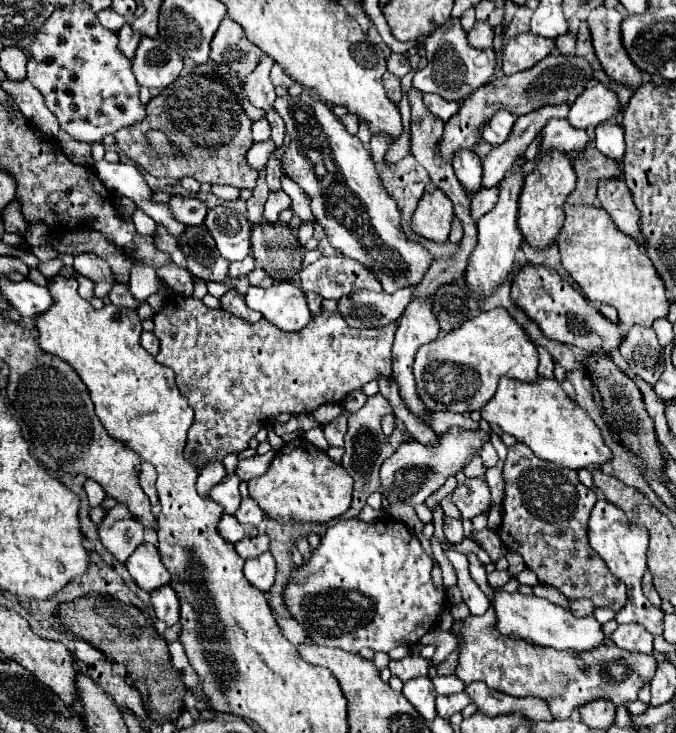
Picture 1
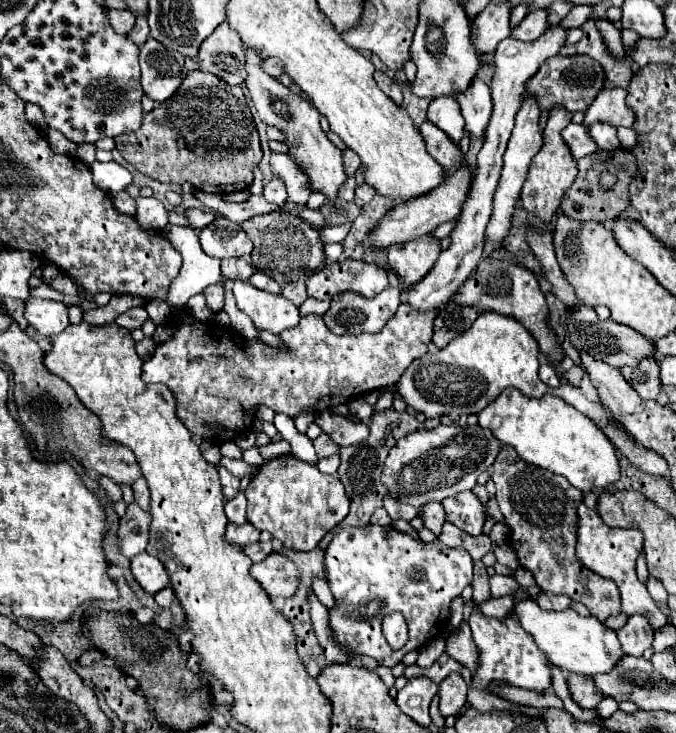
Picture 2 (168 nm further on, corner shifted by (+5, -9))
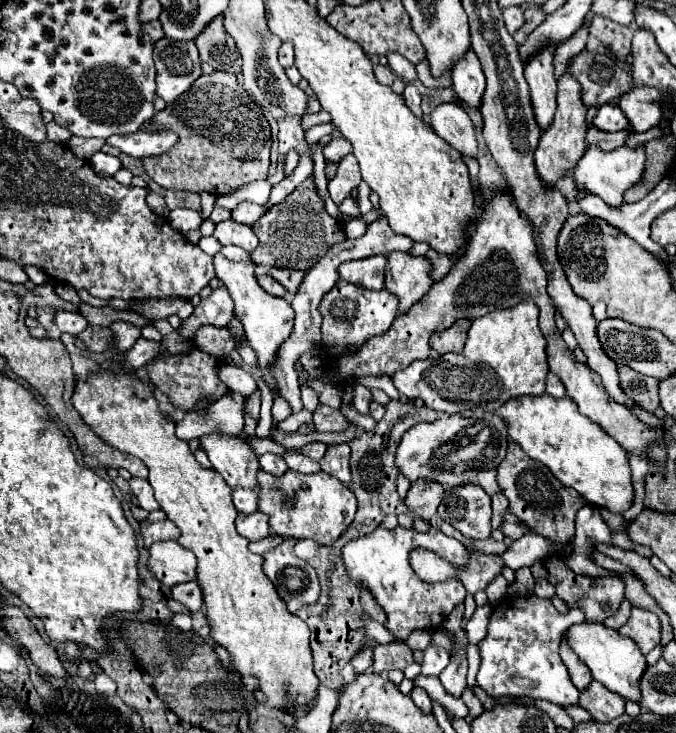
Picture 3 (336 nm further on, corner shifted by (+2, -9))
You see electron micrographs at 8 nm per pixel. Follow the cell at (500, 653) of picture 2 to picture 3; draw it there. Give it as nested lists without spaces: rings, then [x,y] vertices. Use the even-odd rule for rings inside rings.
[[[529,594],[523,598],[515,596],[515,600],[507,598],[507,604],[495,606],[487,636],[479,642],[479,658],[481,658],[481,666],[477,672],[479,688],[483,688],[489,696],[527,696],[533,700],[547,700],[559,706],[577,706],[579,690],[571,682],[569,672],[559,656],[559,642],[561,642],[561,634],[579,622],[585,622],[583,612],[579,612],[579,608],[573,608],[567,614],[561,614],[555,610],[551,600],[539,598],[535,594]]]

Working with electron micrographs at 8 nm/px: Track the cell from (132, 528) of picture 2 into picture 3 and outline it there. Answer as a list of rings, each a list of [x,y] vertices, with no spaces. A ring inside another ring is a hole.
[[[163,510],[151,512],[149,518],[139,524],[139,528],[145,540],[145,548],[151,548],[151,544],[161,542],[161,540],[177,540],[181,536],[179,528],[165,516]]]

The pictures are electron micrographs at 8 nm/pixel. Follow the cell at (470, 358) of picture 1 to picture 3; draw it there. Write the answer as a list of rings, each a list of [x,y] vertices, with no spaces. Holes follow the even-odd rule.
[[[523,300],[513,308],[493,310],[473,320],[461,354],[433,354],[425,360],[415,360],[409,368],[395,372],[391,380],[409,400],[419,398],[429,408],[445,414],[475,408],[495,412],[515,396],[539,396],[545,392],[545,376],[549,372],[545,344],[537,322],[537,306],[531,300]]]

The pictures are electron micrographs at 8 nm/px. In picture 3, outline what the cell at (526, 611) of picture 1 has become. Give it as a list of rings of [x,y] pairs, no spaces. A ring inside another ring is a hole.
[[[585,622],[585,624],[571,626],[567,630],[567,642],[577,652],[577,656],[587,664],[593,680],[601,682],[605,688],[609,688],[611,692],[617,692],[625,700],[631,700],[637,704],[641,702],[639,680],[647,670],[647,660],[635,642],[619,636],[617,630],[611,630],[597,622]]]

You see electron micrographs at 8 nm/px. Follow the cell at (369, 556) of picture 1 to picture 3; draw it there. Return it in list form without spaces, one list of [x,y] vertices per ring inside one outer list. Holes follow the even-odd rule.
[[[383,526],[375,528],[375,532],[349,542],[343,548],[343,560],[351,576],[355,576],[355,582],[367,588],[373,598],[379,602],[379,606],[387,612],[387,628],[397,636],[399,642],[405,642],[405,638],[417,630],[417,628],[431,628],[431,620],[435,620],[435,626],[439,626],[447,614],[465,600],[465,588],[459,584],[459,580],[449,582],[437,582],[429,584],[419,580],[419,576],[413,572],[409,564],[409,552],[417,546],[429,548],[445,558],[449,558],[455,564],[465,564],[467,550],[461,542],[455,538],[445,536],[439,528],[429,528],[429,532],[419,534],[415,528],[393,528],[387,530]]]

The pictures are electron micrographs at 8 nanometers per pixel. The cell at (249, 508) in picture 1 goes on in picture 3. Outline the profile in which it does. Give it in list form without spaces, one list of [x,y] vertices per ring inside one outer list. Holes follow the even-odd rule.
[[[233,488],[233,504],[237,508],[237,512],[245,512],[245,514],[253,514],[257,512],[257,500],[259,494],[255,490],[247,490],[247,488]]]

